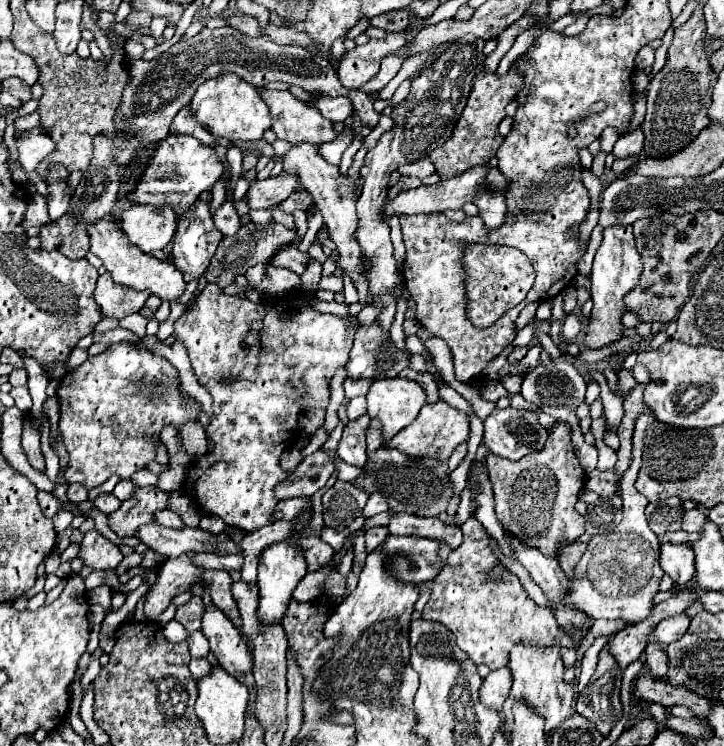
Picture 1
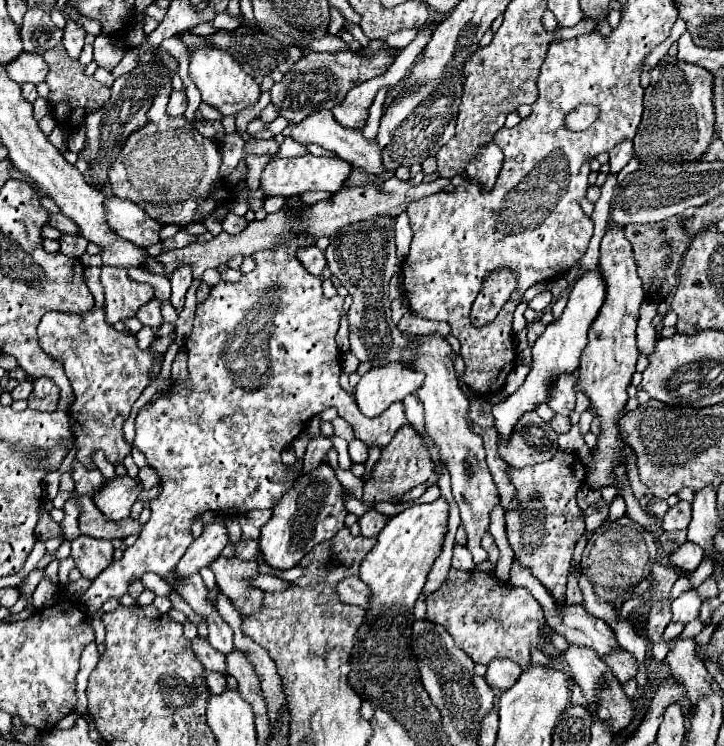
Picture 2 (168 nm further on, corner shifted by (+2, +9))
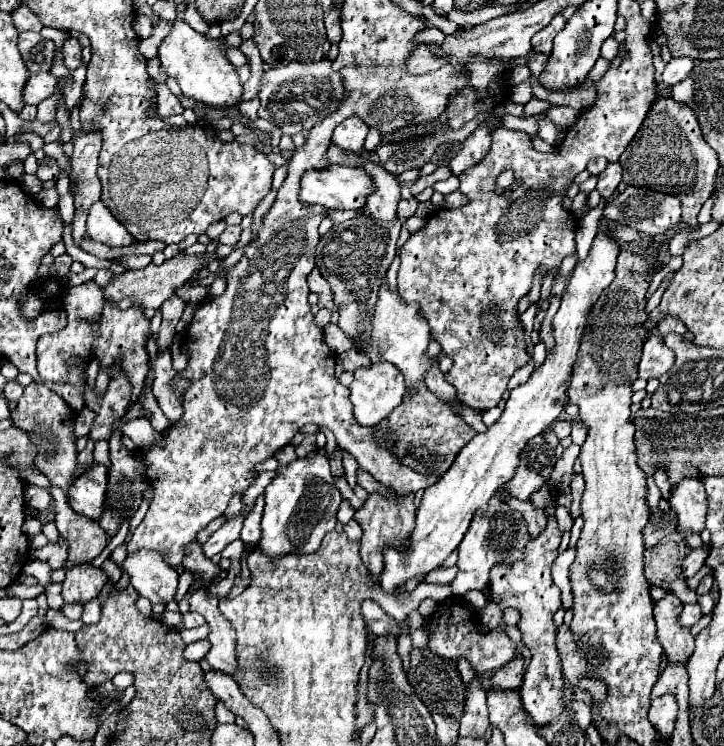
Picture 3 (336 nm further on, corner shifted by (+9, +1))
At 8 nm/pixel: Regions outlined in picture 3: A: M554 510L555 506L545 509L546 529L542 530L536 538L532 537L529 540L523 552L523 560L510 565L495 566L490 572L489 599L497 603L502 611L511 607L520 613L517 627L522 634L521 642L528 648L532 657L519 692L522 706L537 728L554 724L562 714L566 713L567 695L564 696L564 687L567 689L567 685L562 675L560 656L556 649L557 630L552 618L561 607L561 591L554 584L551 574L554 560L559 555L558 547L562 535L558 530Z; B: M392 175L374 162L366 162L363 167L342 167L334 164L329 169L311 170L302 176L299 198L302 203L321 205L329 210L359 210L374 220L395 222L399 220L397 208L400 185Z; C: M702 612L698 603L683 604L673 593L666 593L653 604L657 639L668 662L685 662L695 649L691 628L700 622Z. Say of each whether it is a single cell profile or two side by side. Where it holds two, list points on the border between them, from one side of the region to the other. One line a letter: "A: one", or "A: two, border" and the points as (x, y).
A: one
B: two, border (362, 168), (372, 178), (374, 191), (366, 200), (363, 211)
C: two, border (684, 604), (678, 619), (682, 624), (690, 628)

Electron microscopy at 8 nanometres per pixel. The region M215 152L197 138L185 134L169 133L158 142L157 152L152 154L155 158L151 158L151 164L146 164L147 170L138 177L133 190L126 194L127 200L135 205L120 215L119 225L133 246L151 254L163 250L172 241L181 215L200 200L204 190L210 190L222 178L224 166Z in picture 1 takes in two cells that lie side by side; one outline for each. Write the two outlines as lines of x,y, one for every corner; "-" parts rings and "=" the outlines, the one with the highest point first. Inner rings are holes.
169,133
164,140
158,142
157,152
152,154
155,158
151,158
151,164
146,164
147,170
138,177
133,190
126,194
127,200
152,206
156,210
169,206
176,218
181,219
181,215
200,200
200,194
204,190
210,190
222,178
224,166
215,152
210,146
198,142
195,137
=
135,204
121,212
120,217
119,225
126,238
145,254
163,250
174,238
178,226
169,206
156,210
149,205

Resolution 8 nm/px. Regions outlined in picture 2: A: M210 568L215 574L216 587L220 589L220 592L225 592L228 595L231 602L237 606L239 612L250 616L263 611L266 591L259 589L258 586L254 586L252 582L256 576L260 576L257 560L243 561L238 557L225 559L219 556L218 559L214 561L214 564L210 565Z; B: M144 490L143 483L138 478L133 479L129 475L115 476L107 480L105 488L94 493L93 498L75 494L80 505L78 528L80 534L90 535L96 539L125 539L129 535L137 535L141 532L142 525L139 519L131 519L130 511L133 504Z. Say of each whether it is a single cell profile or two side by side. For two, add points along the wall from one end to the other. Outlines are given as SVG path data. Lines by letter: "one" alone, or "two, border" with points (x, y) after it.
A: one
B: two, border (93, 498), (92, 500), (96, 507), (110, 520), (121, 520), (128, 517)

